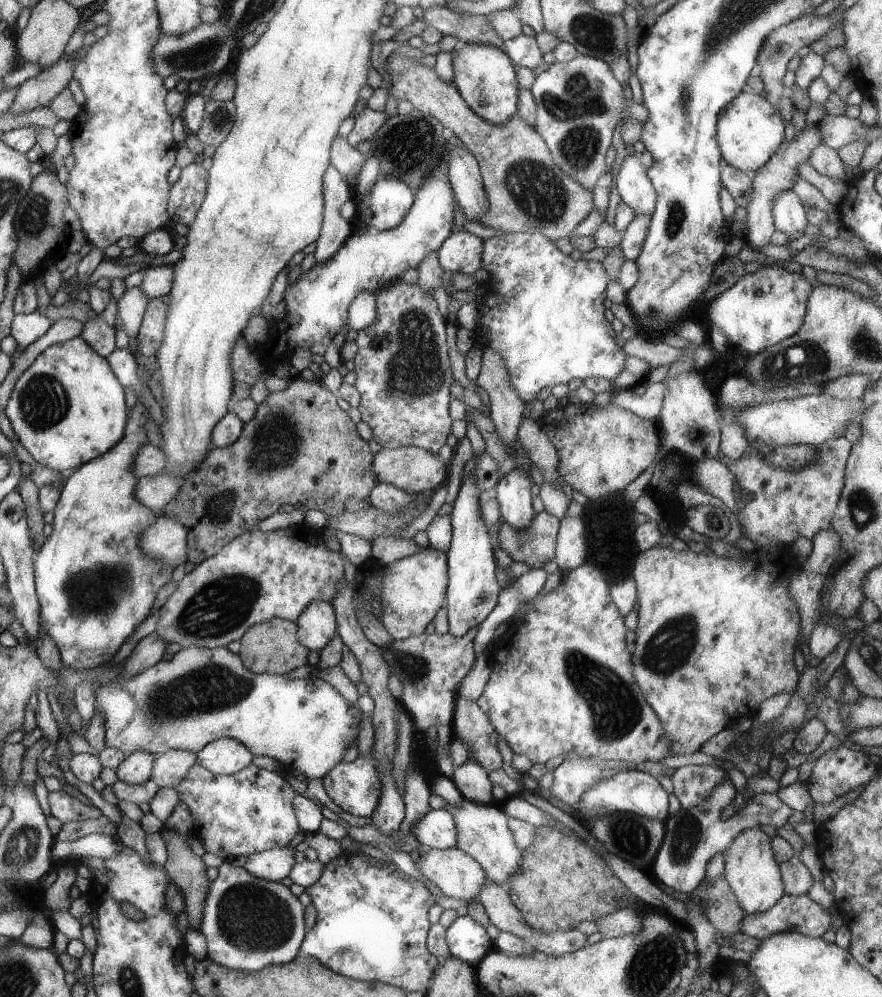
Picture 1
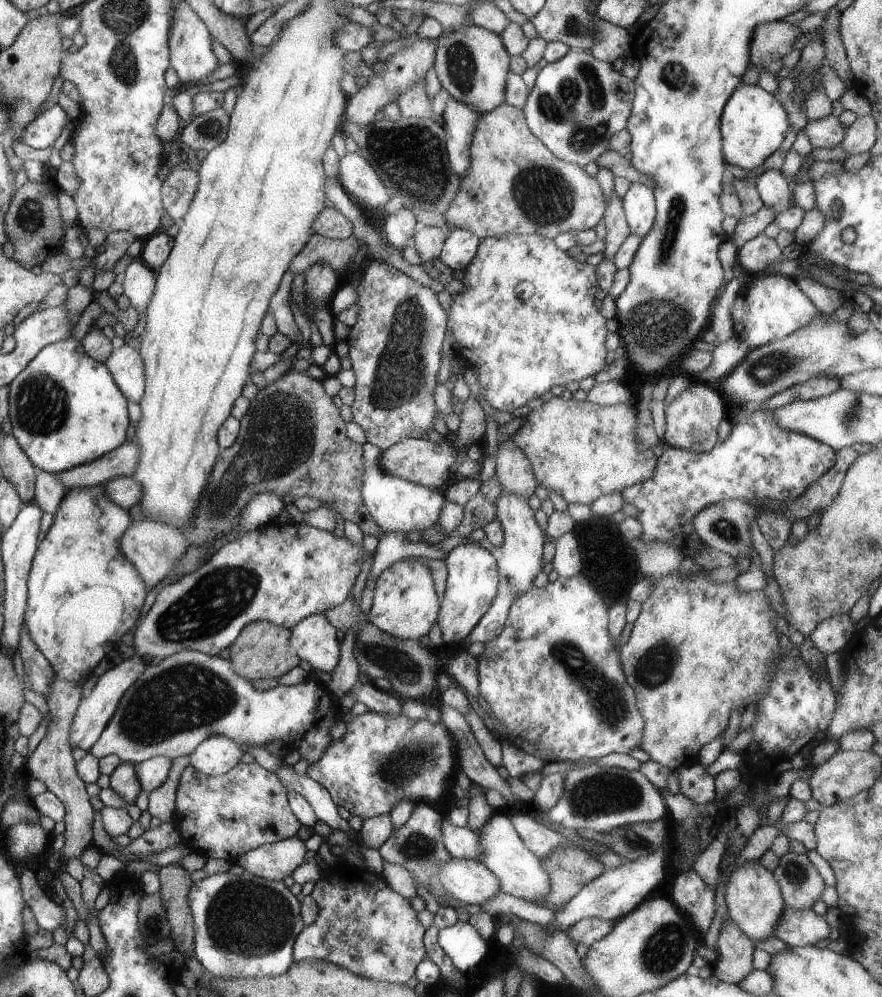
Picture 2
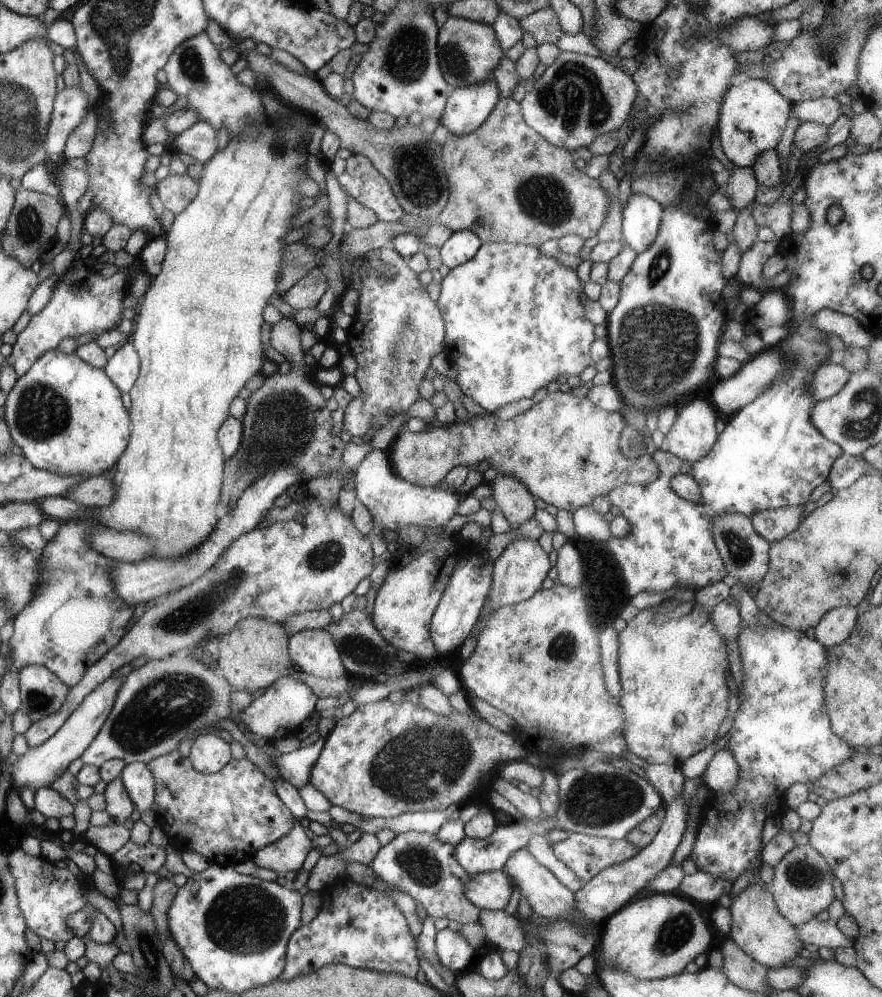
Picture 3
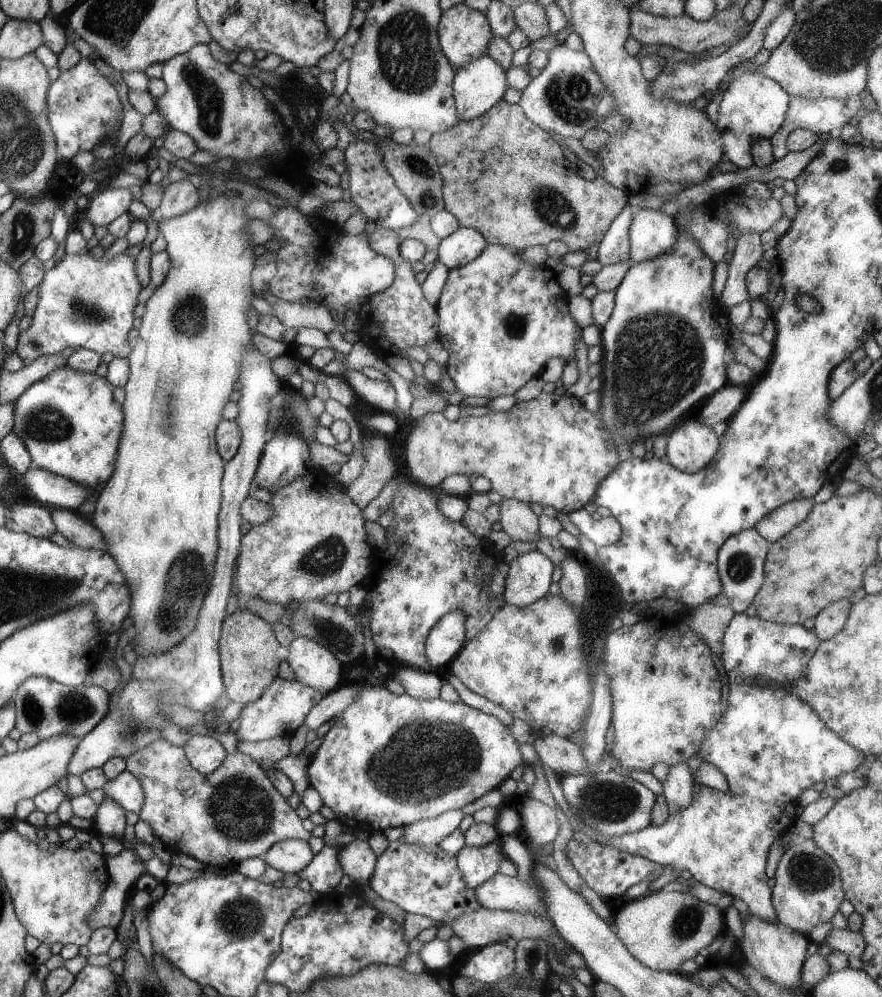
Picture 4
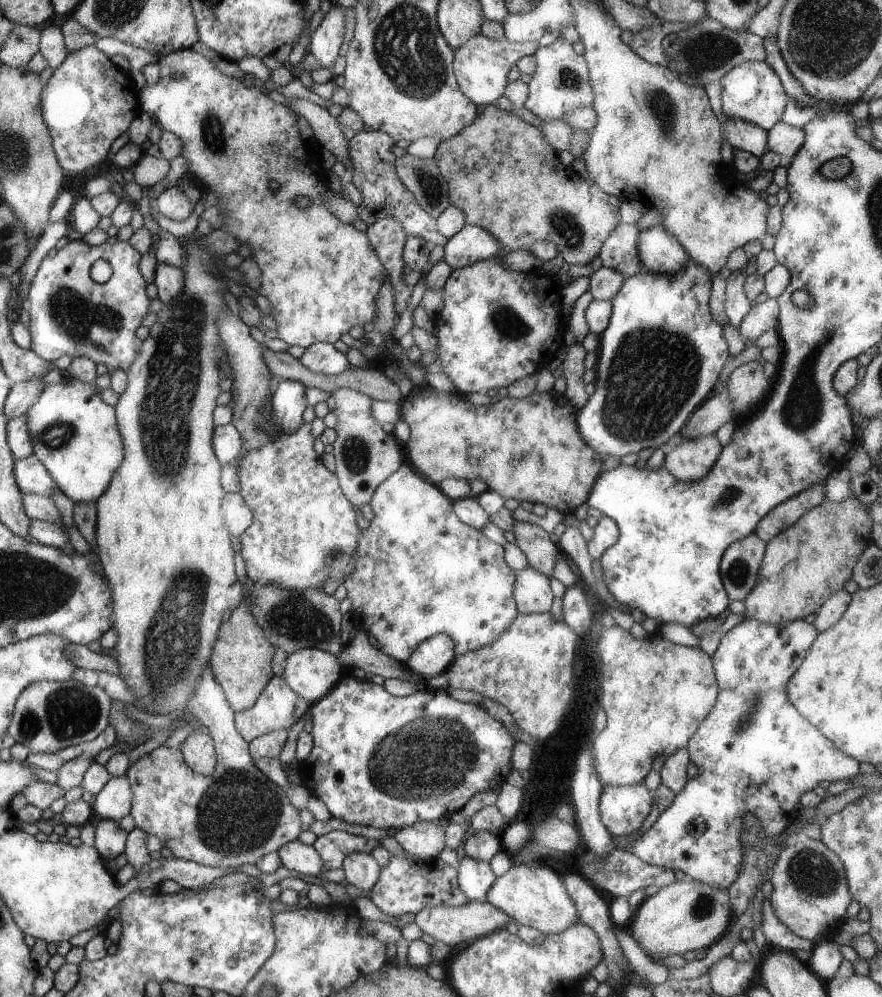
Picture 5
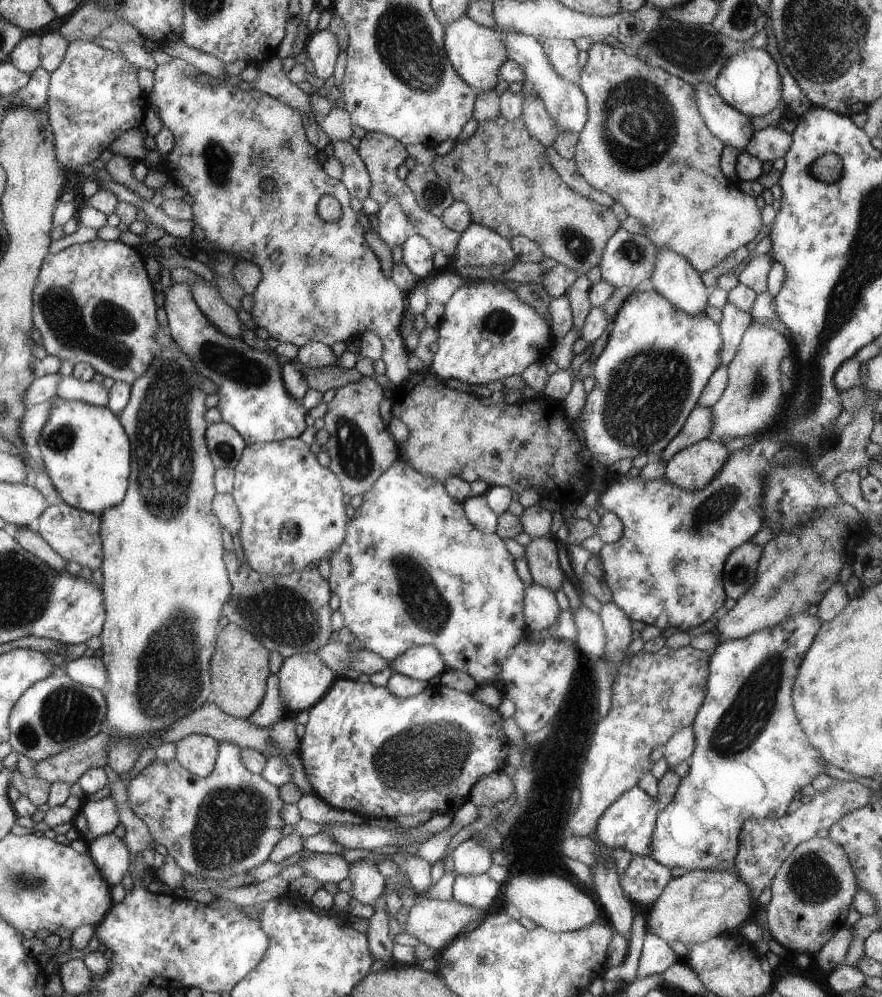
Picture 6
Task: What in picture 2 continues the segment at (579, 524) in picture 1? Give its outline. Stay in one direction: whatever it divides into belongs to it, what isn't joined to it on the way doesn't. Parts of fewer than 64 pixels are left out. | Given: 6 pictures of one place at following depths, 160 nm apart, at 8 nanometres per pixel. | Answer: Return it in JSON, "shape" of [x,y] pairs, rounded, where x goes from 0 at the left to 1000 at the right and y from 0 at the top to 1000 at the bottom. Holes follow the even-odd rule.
{"shape":[[[651,533],[639,535],[629,541],[629,557],[625,562],[627,571],[635,579],[653,578],[661,571],[661,561],[656,554],[656,544]]]}

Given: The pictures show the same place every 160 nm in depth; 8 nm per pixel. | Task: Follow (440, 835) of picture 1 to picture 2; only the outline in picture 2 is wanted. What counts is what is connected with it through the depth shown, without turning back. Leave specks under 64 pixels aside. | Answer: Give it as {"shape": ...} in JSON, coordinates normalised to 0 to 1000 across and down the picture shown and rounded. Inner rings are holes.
{"shape":[[[507,817],[500,822],[501,845],[512,860],[540,862],[545,860],[545,850],[541,835],[531,829],[520,829],[510,823]]]}

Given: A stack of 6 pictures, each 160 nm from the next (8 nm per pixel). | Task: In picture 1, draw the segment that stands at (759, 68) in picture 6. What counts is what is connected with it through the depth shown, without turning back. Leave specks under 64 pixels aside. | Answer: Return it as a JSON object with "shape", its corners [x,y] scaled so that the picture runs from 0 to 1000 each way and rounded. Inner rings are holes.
{"shape":[[[847,88],[824,104],[813,120],[812,136],[820,161],[849,175],[871,162],[895,134],[895,127],[873,102]]]}

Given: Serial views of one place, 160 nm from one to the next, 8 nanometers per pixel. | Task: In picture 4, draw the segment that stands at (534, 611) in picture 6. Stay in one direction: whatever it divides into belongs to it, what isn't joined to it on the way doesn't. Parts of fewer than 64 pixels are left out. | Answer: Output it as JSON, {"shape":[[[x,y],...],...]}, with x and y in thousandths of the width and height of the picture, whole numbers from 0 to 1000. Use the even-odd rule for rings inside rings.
{"shape":[[[611,552],[587,557],[576,567],[569,596],[574,605],[593,609],[622,594],[629,567]]]}

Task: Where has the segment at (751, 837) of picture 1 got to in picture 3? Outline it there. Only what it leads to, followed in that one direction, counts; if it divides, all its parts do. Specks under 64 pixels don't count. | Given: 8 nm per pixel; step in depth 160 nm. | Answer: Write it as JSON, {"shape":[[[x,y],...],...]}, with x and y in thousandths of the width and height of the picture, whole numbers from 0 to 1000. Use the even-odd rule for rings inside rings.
{"shape":[[[853,886],[844,891],[832,901],[829,901],[827,914],[829,915],[830,931],[828,941],[857,965],[873,970],[887,970],[889,965],[902,961],[912,951],[904,931],[887,919],[880,904],[866,886]]]}

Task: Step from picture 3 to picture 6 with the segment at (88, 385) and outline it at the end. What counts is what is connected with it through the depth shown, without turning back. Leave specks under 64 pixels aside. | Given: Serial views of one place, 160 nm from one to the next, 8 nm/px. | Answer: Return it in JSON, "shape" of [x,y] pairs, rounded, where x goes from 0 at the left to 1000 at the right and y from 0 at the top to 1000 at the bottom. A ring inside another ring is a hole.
{"shape":[[[66,395],[60,397],[58,403],[58,414],[43,442],[45,461],[50,463],[50,469],[73,505],[113,518],[121,510],[137,505],[142,499],[146,489],[146,477],[150,475],[150,442],[137,424],[136,417],[122,408],[100,405],[98,402],[75,401]]]}

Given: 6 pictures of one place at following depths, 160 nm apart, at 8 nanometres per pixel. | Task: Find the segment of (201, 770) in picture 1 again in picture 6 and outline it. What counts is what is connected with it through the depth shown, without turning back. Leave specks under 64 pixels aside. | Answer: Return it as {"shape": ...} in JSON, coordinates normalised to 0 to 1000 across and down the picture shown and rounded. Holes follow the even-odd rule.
{"shape":[[[251,743],[245,768],[232,779],[220,777],[200,761],[175,763],[154,776],[143,789],[147,810],[166,825],[178,849],[220,881],[245,882],[252,886],[261,879],[279,876],[304,863],[320,841],[323,804],[316,789],[296,776],[283,774],[274,754],[273,748],[263,743]]]}

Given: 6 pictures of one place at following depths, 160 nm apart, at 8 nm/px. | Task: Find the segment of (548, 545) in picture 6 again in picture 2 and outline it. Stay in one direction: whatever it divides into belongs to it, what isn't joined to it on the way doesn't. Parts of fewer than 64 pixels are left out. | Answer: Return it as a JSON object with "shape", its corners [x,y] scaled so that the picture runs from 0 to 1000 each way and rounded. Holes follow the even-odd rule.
{"shape":[[[580,437],[565,444],[561,460],[561,476],[570,492],[587,494],[599,502],[611,483],[605,477],[601,460],[586,448]]]}

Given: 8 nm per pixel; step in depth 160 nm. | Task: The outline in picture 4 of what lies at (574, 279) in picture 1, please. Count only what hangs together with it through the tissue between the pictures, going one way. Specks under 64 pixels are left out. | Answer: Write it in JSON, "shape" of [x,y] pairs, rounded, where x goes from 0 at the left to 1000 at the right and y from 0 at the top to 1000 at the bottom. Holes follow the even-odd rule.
{"shape":[[[556,244],[551,249],[531,265],[519,269],[509,270],[506,285],[501,290],[498,302],[494,305],[498,317],[497,341],[508,352],[509,358],[505,367],[508,377],[516,383],[517,389],[526,397],[540,397],[540,399],[553,399],[559,401],[571,395],[585,395],[602,379],[612,377],[624,359],[637,359],[641,365],[652,361],[653,345],[660,339],[660,330],[651,322],[644,310],[645,296],[635,288],[632,275],[619,267],[607,268],[592,260],[592,253],[579,247]]]}

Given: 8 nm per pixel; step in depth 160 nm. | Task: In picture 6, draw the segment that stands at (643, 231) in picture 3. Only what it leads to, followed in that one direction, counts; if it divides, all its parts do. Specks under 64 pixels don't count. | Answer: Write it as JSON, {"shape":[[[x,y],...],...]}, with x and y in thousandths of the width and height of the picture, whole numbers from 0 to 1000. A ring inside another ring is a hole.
{"shape":[[[745,248],[737,279],[739,289],[785,317],[799,313],[806,295],[794,277],[776,257],[759,249]]]}

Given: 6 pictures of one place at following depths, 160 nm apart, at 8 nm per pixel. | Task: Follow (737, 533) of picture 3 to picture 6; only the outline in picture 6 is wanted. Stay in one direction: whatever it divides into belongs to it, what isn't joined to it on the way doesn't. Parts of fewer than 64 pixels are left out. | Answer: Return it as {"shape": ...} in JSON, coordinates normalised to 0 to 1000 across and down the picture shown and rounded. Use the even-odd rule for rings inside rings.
{"shape":[[[846,543],[824,558],[819,577],[824,600],[837,602],[854,587],[864,555],[865,549]]]}

